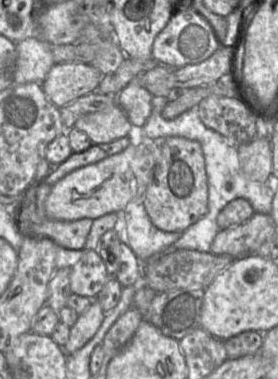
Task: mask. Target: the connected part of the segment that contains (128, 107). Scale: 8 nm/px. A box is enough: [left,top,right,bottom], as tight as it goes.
[116,80,152,128]

